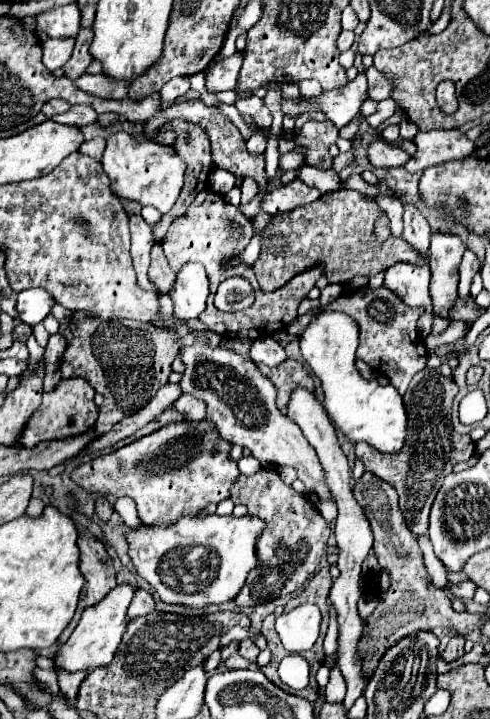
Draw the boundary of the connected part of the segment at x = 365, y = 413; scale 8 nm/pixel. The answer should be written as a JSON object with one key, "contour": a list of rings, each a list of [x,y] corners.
{"contour":[[[324,309],[318,311],[300,335],[300,351],[306,359],[306,363],[310,365],[312,373],[322,381],[324,405],[326,405],[326,411],[336,421],[336,427],[352,441],[366,441],[368,445],[372,445],[380,453],[396,453],[404,447],[404,441],[406,441],[406,429],[408,429],[406,407],[402,403],[400,393],[392,385],[382,387],[378,383],[364,381],[360,377],[360,373],[356,371],[354,363],[344,363],[344,359],[348,355],[356,355],[356,347],[358,347],[358,325],[354,323],[354,319],[350,315],[344,315],[338,311],[324,311]]]}

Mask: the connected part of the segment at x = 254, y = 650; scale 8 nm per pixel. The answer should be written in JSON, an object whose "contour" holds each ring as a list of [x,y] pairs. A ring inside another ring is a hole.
{"contour":[[[242,641],[238,651],[240,651],[240,655],[242,655],[244,659],[248,659],[248,661],[256,661],[256,657],[258,657],[258,653],[260,653],[260,649],[256,647],[254,641]]]}

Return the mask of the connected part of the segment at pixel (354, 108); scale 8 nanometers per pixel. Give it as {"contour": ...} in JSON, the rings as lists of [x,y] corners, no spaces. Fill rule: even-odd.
{"contour":[[[360,73],[354,81],[346,83],[344,87],[322,91],[316,99],[300,97],[294,101],[294,99],[282,97],[282,113],[292,119],[298,119],[304,113],[322,113],[336,127],[342,127],[356,117],[362,101],[368,99],[366,89],[368,85],[364,79],[364,73]]]}

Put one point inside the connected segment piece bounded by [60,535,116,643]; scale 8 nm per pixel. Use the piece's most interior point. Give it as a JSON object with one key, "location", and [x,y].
{"location":[96,567]}

